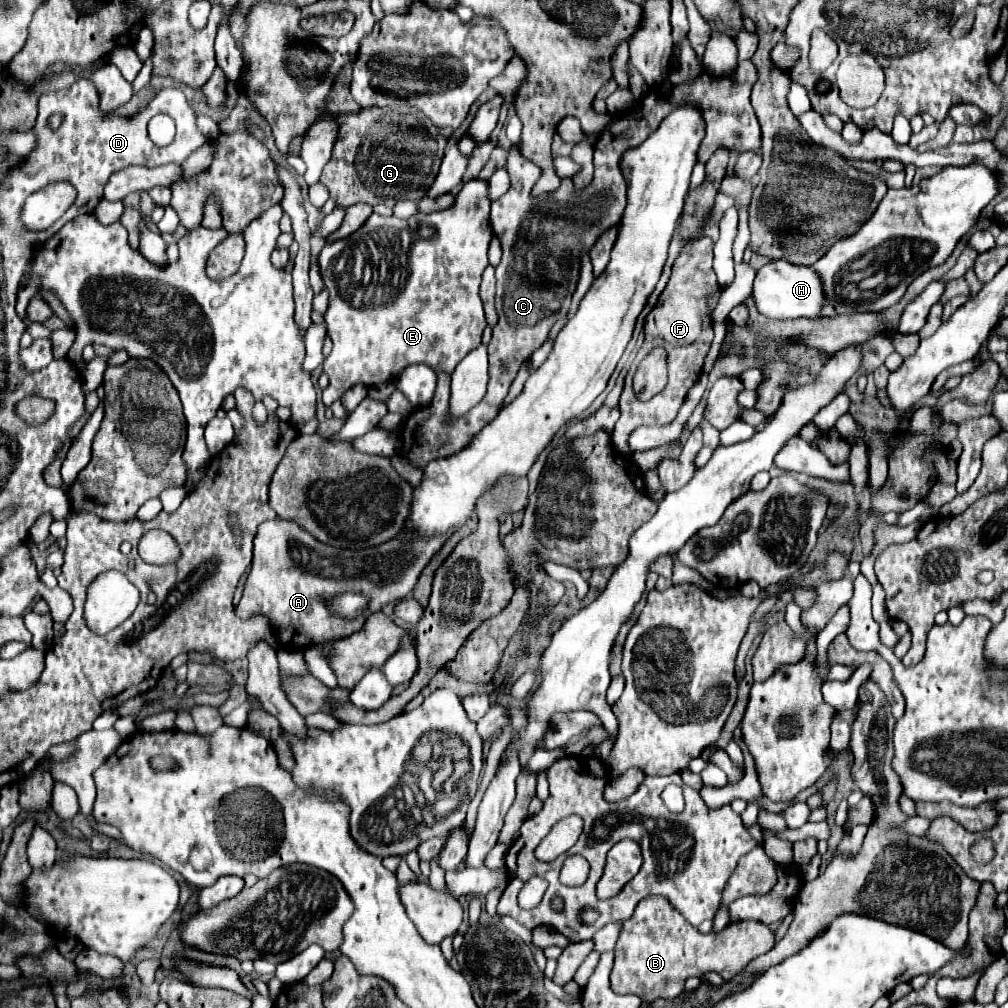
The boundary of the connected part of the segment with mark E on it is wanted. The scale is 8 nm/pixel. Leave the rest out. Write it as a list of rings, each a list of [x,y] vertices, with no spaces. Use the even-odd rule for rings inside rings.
[[[470,180],[456,194],[456,204],[432,214],[418,212],[412,216],[412,250],[408,252],[408,280],[396,296],[376,308],[358,310],[340,296],[336,250],[338,240],[328,242],[318,266],[324,286],[330,294],[330,306],[324,314],[328,336],[334,342],[330,356],[324,360],[324,372],[330,378],[322,402],[330,406],[340,400],[342,392],[354,384],[378,386],[392,382],[402,368],[410,364],[426,364],[434,372],[452,372],[456,364],[480,344],[486,328],[484,306],[478,296],[480,278],[488,266],[490,200],[484,180]]]

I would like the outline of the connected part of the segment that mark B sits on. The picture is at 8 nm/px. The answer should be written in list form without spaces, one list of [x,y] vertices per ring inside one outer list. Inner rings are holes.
[[[648,896],[646,900],[642,900],[636,906],[634,914],[624,922],[622,936],[618,938],[618,944],[614,948],[616,962],[614,962],[614,970],[612,970],[610,982],[612,982],[614,992],[618,992],[618,994],[636,994],[644,1002],[650,1004],[656,998],[674,998],[674,996],[678,996],[684,990],[686,978],[702,976],[708,970],[718,972],[724,980],[732,980],[742,968],[746,968],[746,964],[750,960],[754,960],[754,956],[766,954],[768,950],[772,950],[772,946],[774,946],[774,934],[762,922],[740,920],[740,922],[728,924],[720,932],[702,934],[698,928],[690,926],[690,922],[686,918],[682,918],[682,914],[670,904],[668,898],[664,898],[664,896]]]

